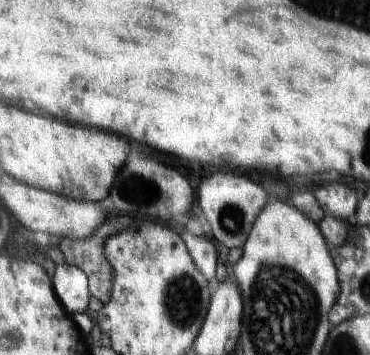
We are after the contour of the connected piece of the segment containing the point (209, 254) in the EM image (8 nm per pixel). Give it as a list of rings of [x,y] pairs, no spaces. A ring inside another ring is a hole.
[[[182,224],[181,234],[186,241],[187,247],[191,252],[192,259],[205,278],[215,282],[216,265],[218,265],[218,257],[216,257],[216,247],[204,235],[193,235],[186,230],[185,224]]]

